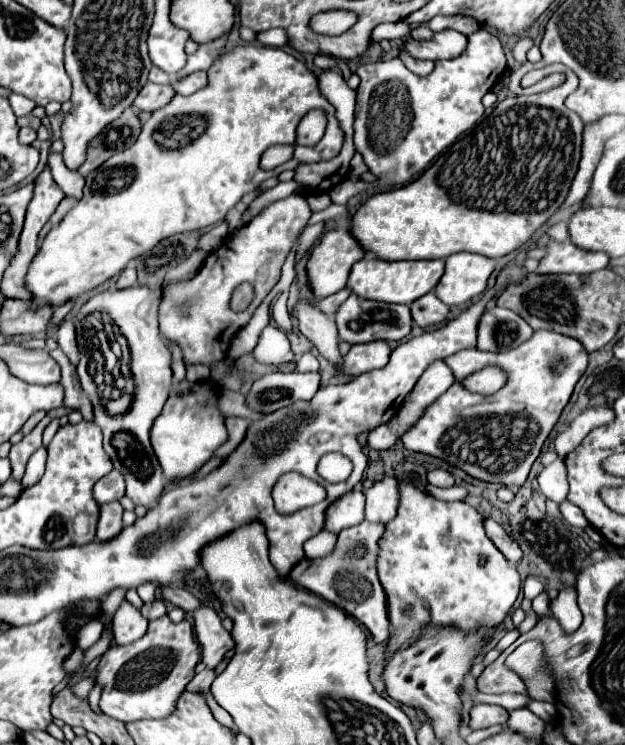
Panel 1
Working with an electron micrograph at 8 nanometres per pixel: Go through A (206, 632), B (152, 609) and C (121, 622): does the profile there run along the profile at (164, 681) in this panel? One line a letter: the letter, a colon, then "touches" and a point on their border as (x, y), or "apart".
A: touches (196, 642)
B: touches (157, 617)
C: touches (136, 639)

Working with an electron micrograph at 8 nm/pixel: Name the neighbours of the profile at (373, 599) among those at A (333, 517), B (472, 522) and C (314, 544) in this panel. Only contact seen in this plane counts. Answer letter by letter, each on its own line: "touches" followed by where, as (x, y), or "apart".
A: touches (350, 526)
B: touches (381, 584)
C: touches (326, 555)

